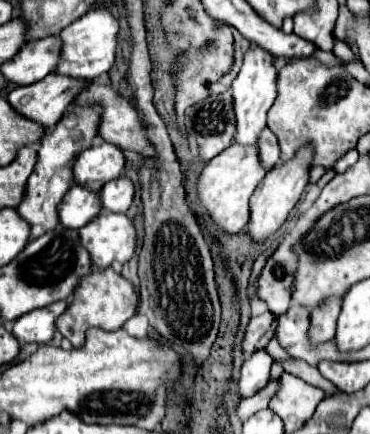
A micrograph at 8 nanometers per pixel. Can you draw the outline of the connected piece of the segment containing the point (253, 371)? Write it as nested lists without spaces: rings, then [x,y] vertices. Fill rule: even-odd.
[[[264,349],[252,353],[252,357],[248,357],[244,361],[242,371],[240,371],[240,379],[238,379],[238,395],[242,399],[252,397],[262,387],[266,387],[266,383],[270,379],[272,363],[274,363],[272,355],[268,351],[264,351]]]

